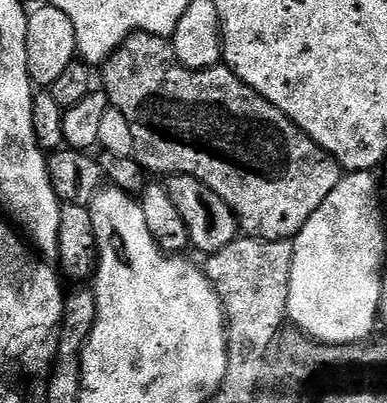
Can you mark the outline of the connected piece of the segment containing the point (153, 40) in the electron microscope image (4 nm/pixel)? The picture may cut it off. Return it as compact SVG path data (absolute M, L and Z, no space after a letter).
M129 34L101 70L101 89L109 105L128 120L128 128L132 128L133 158L143 170L161 176L187 174L200 180L200 184L212 188L232 208L243 235L263 238L266 242L297 238L312 212L328 200L328 192L342 179L344 171L331 154L288 120L280 108L248 88L225 64L203 70L184 68L176 60L173 45L159 34Z

